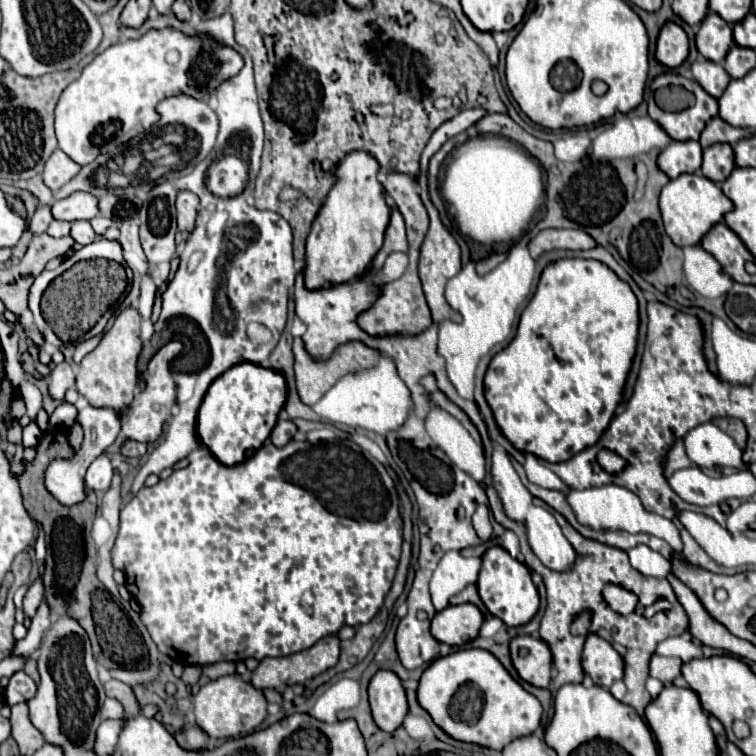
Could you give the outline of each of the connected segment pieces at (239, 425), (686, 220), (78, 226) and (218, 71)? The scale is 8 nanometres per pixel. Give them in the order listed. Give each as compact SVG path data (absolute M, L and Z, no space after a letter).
M252 363L234 365L222 373L206 391L198 413L198 437L202 445L226 467L234 467L252 457L268 439L284 405L284 377Z
M684 173L676 179L672 179L668 185L664 185L660 193L660 211L662 211L662 221L668 237L672 239L674 245L678 247L688 247L688 245L698 245L702 237L724 219L726 213L734 209L732 201L722 193L720 185L714 181L706 179L700 173Z
M74 221L70 235L80 245L90 245L90 243L96 241L96 233L94 233L94 229L92 229L92 225L88 221Z
M172 29L164 31L148 31L140 39L130 39L108 47L104 53L96 55L90 65L82 71L82 75L72 81L60 101L56 105L56 139L58 147L78 165L92 163L98 155L110 153L118 147L124 147L136 135L148 131L156 121L156 103L172 93L188 93L196 99L206 99L212 95L216 83L224 77L232 77L242 67L240 55L232 53L230 47L220 47L208 37L184 37Z

